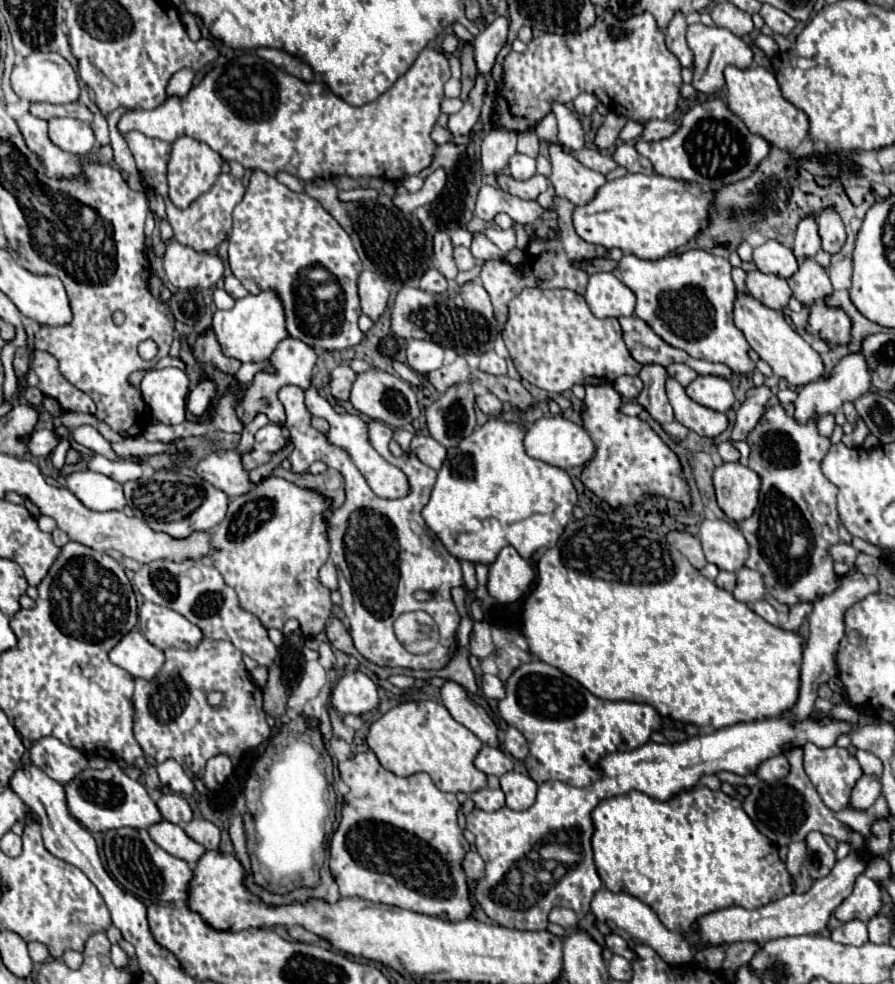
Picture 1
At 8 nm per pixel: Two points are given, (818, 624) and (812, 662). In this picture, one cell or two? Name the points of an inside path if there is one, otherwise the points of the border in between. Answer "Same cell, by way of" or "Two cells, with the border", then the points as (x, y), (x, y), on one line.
Same cell, by way of (816, 641)

